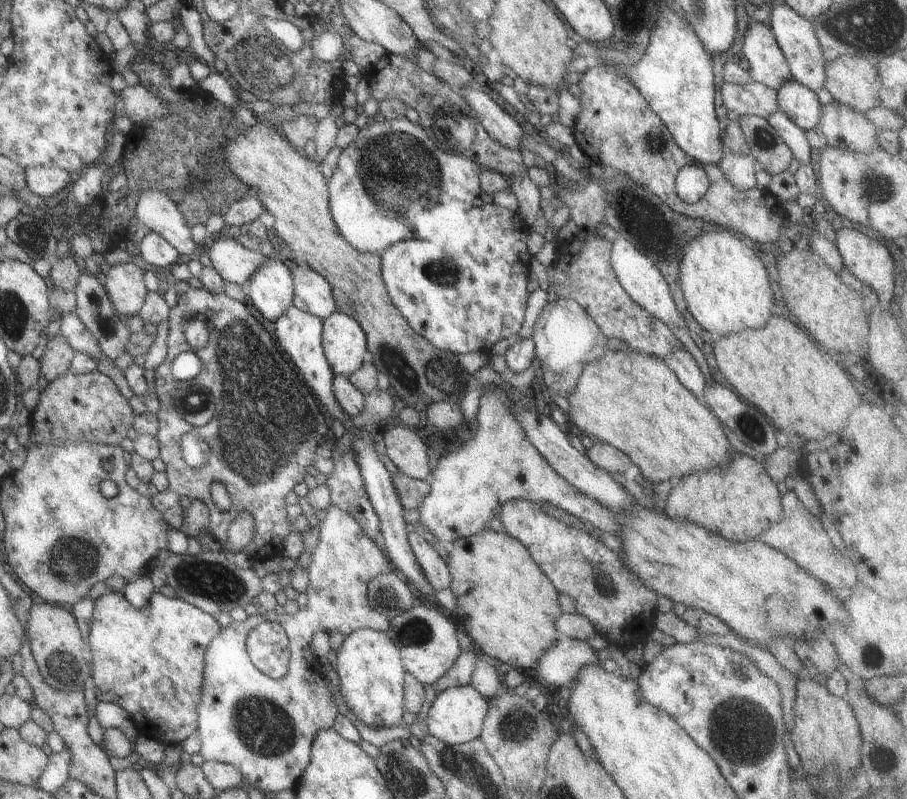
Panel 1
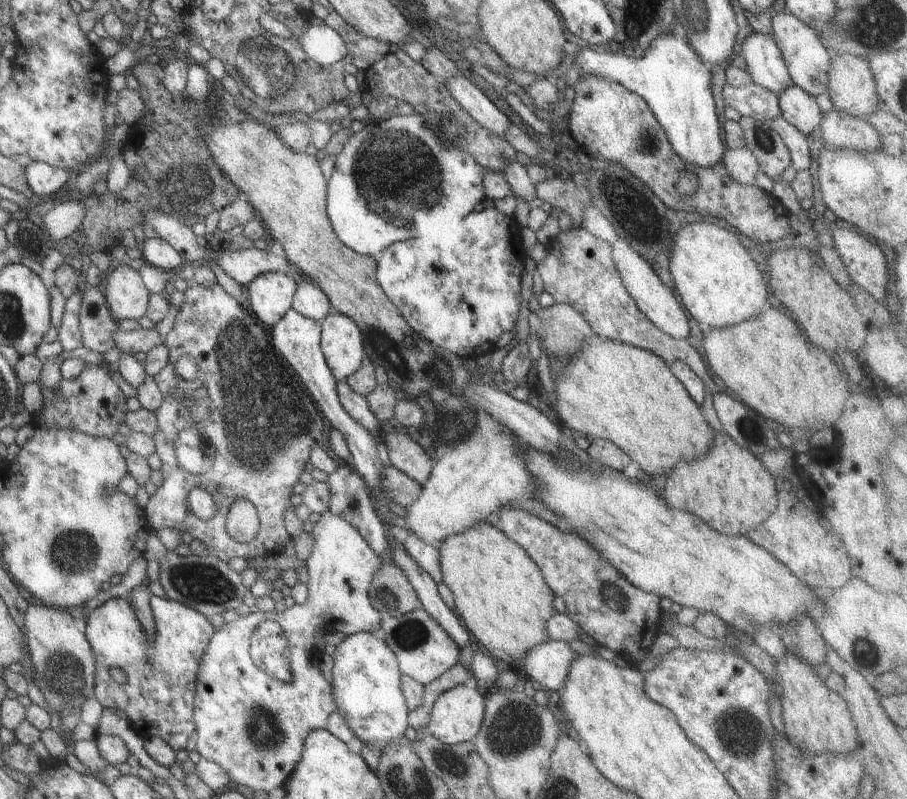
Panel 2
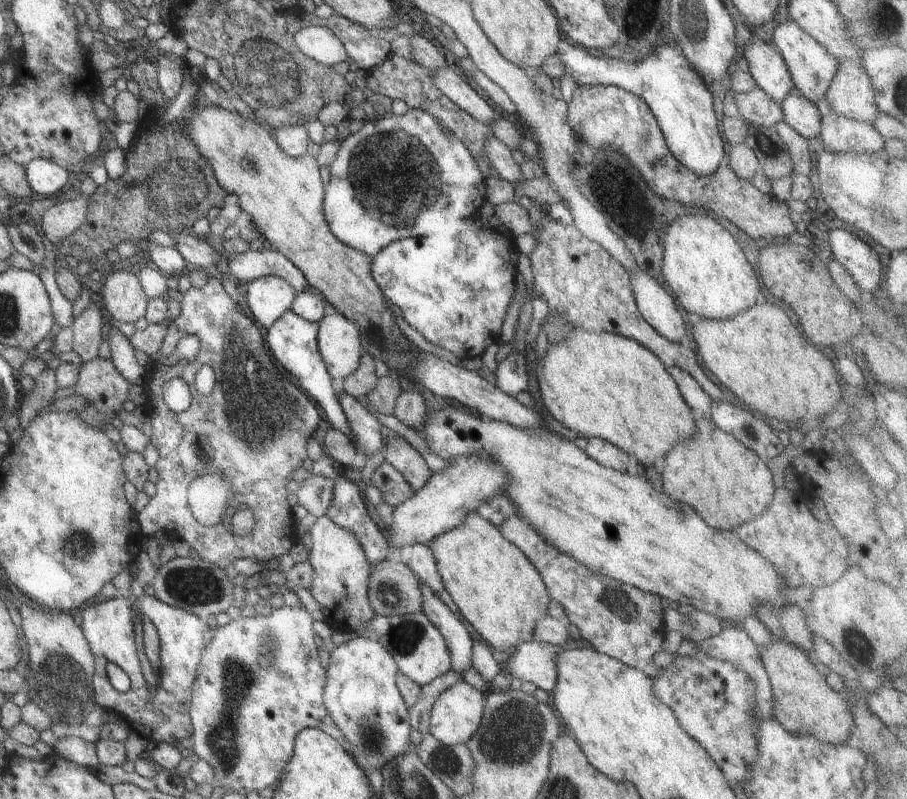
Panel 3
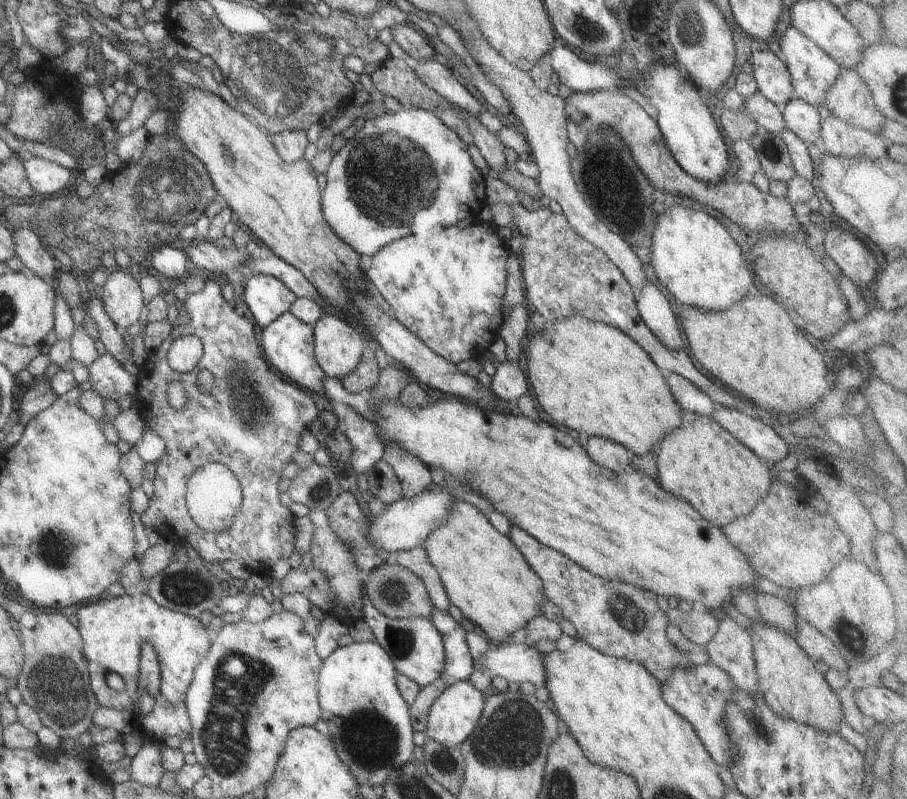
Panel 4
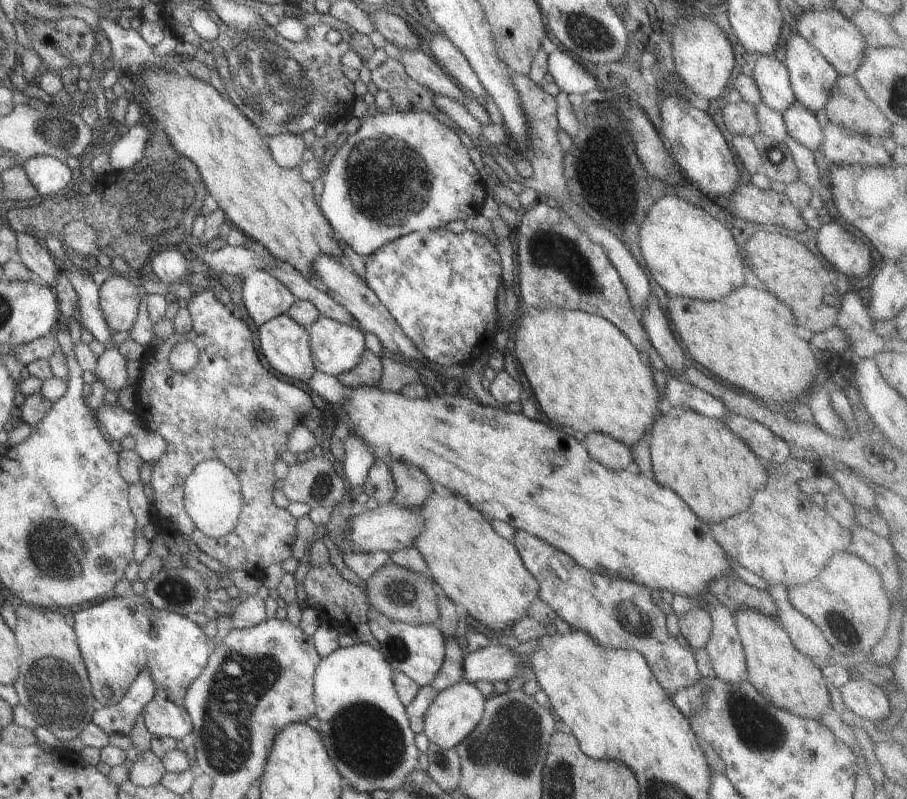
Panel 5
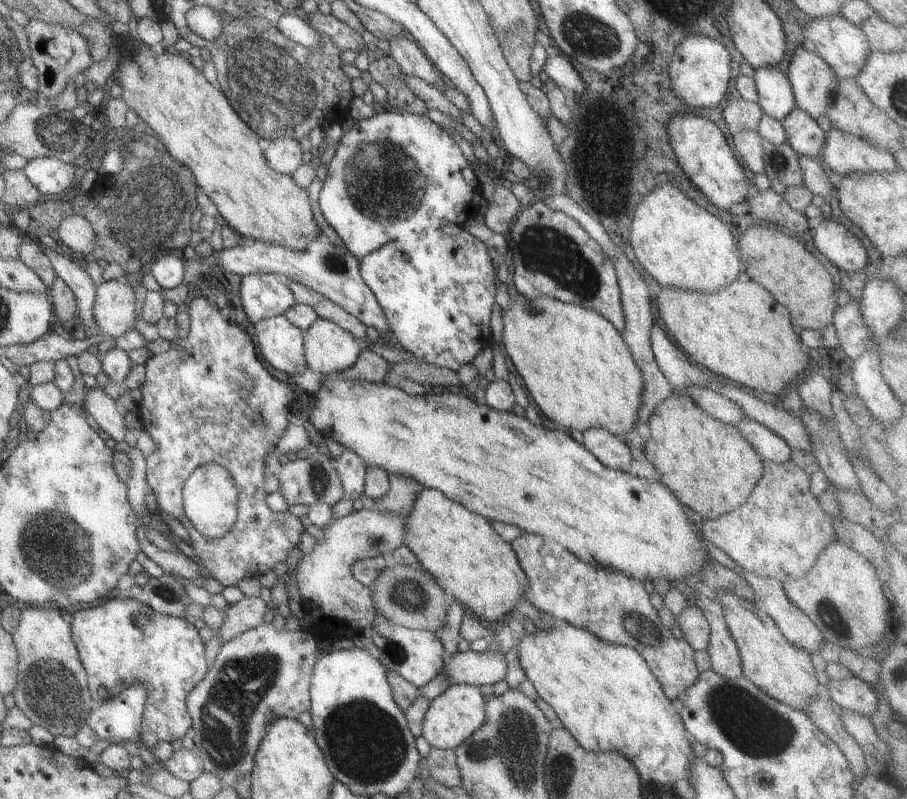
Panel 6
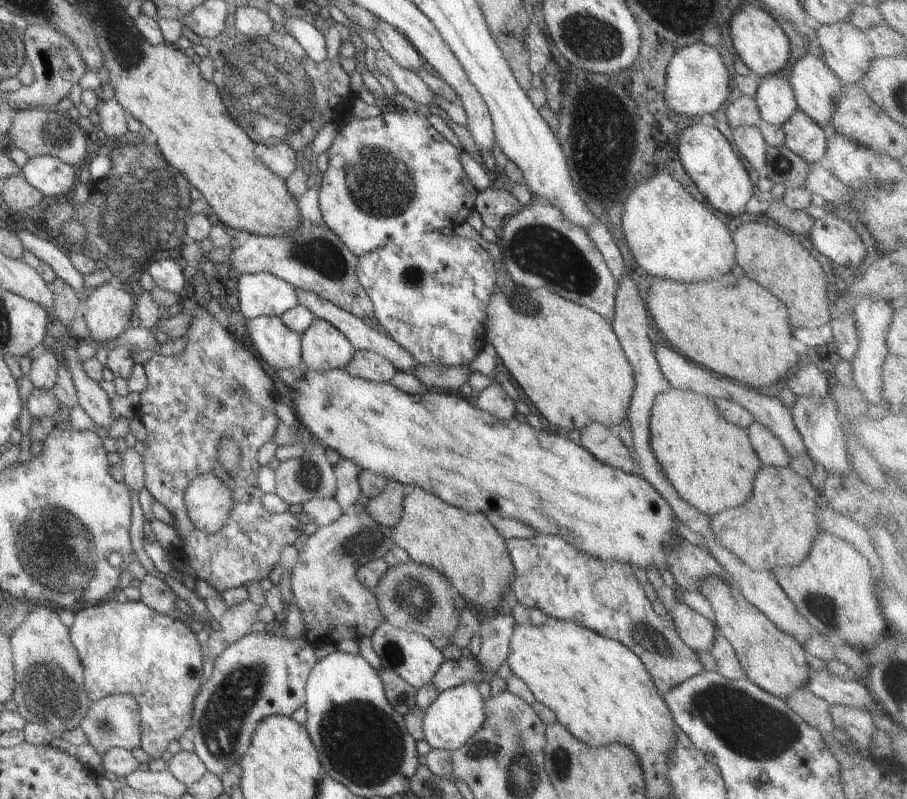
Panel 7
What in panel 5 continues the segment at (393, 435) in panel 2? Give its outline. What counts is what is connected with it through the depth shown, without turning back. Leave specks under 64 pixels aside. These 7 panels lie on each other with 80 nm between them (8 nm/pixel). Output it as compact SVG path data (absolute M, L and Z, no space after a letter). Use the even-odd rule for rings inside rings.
M391 462L387 466L395 486L389 502L403 508L419 507L432 491L431 482L413 466L405 466L405 462Z

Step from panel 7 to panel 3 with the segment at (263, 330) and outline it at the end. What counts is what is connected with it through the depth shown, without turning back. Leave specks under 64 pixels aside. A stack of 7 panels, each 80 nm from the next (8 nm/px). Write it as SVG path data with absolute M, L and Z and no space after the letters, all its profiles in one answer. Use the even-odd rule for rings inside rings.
M288 309L284 314L281 314L280 318L277 318L276 322L273 322L265 332L265 339L263 344L267 352L269 352L271 358L275 362L281 365L283 370L285 369L289 376L297 380L299 388L302 392L307 392L315 403L321 407L327 422L331 424L333 429L339 430L349 436L351 439L351 432L349 432L349 426L345 422L345 416L341 412L341 408L338 404L338 398L335 398L335 392L331 386L331 378L321 362L319 354L317 354L317 322L307 322L295 316L293 312Z

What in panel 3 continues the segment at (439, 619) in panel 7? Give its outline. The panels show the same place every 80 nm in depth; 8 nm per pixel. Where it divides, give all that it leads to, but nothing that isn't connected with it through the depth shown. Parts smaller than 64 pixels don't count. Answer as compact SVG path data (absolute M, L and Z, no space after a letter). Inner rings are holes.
M386 559L371 567L366 593L369 606L377 615L405 616L423 608L418 578L404 564Z

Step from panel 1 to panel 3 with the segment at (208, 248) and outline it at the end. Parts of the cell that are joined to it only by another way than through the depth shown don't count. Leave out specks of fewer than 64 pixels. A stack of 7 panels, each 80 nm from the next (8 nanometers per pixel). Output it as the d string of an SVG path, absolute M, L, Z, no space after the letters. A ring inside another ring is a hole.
M266 245L255 252L247 250L243 254L232 254L228 259L227 270L230 278L239 282L247 283L264 275L273 275L287 282L296 294L309 288L301 272L276 250L270 250Z

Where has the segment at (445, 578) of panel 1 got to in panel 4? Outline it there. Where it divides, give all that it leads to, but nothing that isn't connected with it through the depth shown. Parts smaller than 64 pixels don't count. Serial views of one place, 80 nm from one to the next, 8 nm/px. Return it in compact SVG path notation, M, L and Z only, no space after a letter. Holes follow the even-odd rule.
M412 547L409 550L398 551L393 554L396 564L409 570L425 584L425 590L429 594L429 600L433 609L439 612L448 612L449 602L447 601L443 586L433 566L429 564L427 556L421 547Z

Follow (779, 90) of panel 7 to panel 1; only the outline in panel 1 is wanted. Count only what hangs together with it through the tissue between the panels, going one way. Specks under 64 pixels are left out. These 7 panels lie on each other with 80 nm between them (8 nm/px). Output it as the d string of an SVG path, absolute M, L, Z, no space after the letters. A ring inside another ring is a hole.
M751 22L745 30L741 54L749 63L750 80L776 91L784 82L792 79L786 60L777 41L764 24Z

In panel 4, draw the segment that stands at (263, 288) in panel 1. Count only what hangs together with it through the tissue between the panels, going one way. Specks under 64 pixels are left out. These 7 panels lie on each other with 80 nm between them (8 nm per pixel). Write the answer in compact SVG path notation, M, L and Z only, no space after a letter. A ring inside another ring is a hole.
M255 274L245 279L243 300L255 324L263 329L277 316L288 311L296 297L279 280L268 275Z

